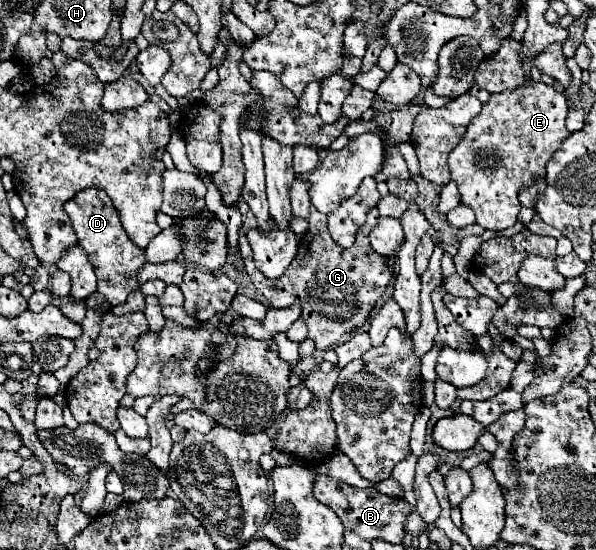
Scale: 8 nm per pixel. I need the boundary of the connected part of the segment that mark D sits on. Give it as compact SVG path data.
M82 189L70 201L66 201L64 211L72 221L78 245L82 245L82 249L90 257L90 263L94 265L98 277L98 293L102 293L112 307L122 305L126 297L134 289L138 289L136 273L146 263L144 251L130 241L130 237L120 225L118 211L114 209L110 197L102 193L102 189Z

